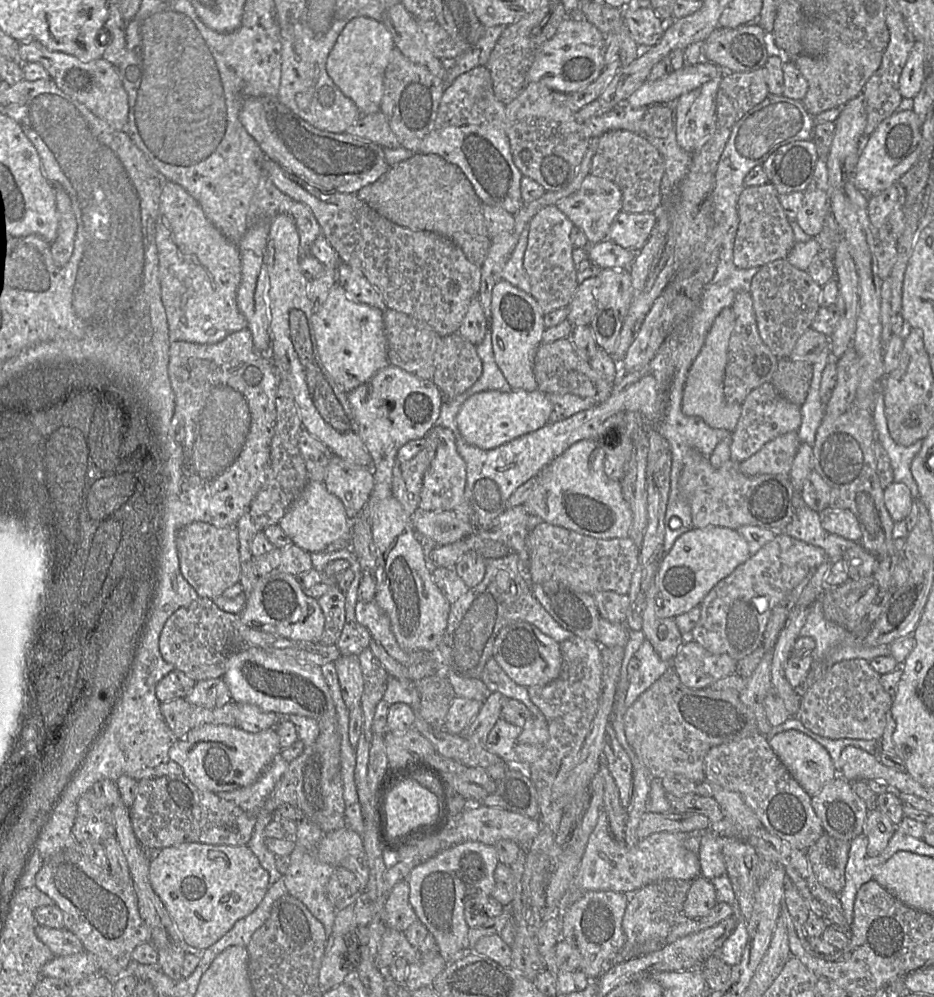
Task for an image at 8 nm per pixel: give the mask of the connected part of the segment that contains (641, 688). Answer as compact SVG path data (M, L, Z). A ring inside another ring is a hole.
M646 638L634 656L639 660L639 669L630 680L626 708L630 707L639 696L656 682L671 666L672 661L664 661Z

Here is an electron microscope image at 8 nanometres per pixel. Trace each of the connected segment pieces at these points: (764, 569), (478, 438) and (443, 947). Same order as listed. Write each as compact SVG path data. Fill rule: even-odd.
M778 533L705 596L700 603L700 619L690 633L691 638L713 654L728 654L736 661L741 660L762 645L773 608L809 572L815 572L827 560L830 559L821 547Z
M538 389L511 390L507 393L481 391L464 401L456 416L456 424L465 442L488 450L542 428L549 423L551 411L552 403L548 395Z
M467 841L439 852L414 868L405 879L410 886L410 904L418 919L434 936L437 951L447 963L469 951L465 906L473 899L491 896L495 888L494 871L498 863L494 845Z

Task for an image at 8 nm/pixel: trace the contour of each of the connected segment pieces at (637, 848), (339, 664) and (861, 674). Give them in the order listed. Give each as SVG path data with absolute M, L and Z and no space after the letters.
M600 812L597 825L591 833L579 867L574 874L558 907L561 919L564 911L582 895L589 891L614 891L628 896L637 889L667 879L691 883L700 876L700 862L696 853L684 845L685 833L654 833L628 847L617 842L610 833L607 813Z
M340 655L334 662L341 688L342 698L349 710L361 705L364 692L363 674L359 656Z
M862 658L842 660L826 667L823 675L802 692L797 717L802 724L829 739L880 739L893 697L880 683L880 674Z

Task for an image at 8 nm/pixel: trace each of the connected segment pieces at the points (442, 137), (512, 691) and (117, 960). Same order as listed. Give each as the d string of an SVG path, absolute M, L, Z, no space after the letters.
M478 66L458 76L452 85L447 86L442 95L435 121L422 139L420 154L436 154L449 163L458 166L479 198L481 204L499 207L514 215L524 202L521 197L521 172L515 166L505 129L506 105L494 94L490 73L485 66Z
M493 656L487 661L480 680L491 692L499 692L504 697L521 701L530 709L533 716L539 719L545 719L541 710L531 701L527 687L513 681Z
M81 845L80 849L65 848L46 858L36 874L35 885L55 901L64 915L64 929L74 933L82 942L85 951L97 957L101 972L112 980L125 973L135 947L150 941L150 929L140 915L133 881L120 881L112 875L110 869L94 864L82 852Z

